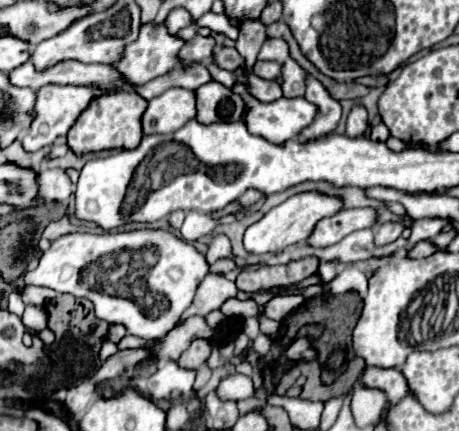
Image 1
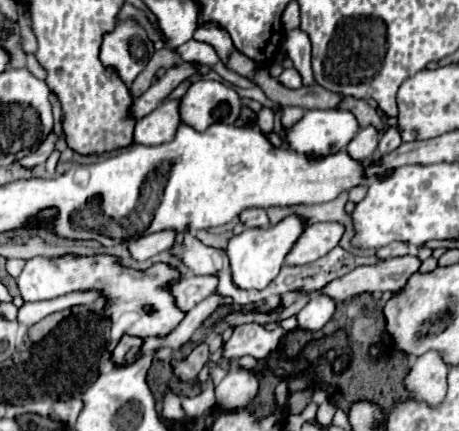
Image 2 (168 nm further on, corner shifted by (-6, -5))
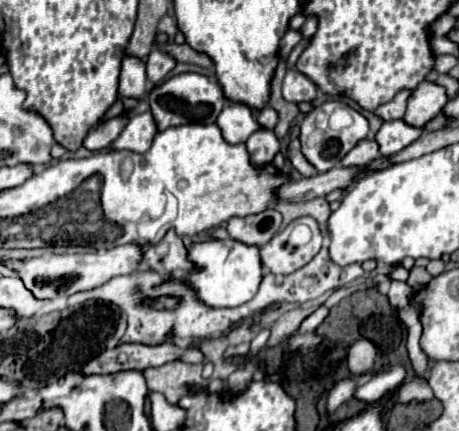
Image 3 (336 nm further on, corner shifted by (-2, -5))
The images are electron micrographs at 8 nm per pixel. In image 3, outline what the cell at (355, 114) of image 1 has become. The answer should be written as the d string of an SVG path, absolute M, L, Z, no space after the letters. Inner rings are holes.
M362 139L358 141L358 145L346 153L346 157L342 159L342 165L344 167L350 167L350 165L356 165L356 167L362 167L366 163L370 163L372 159L376 159L380 153L378 153L378 143L374 139Z

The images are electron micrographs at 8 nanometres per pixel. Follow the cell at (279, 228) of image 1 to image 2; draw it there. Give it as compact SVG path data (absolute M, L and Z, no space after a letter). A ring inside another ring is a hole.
M290 215L282 219L278 225L270 225L266 229L246 229L244 233L232 237L224 251L230 259L230 273L234 285L244 291L248 289L260 291L268 287L268 283L278 275L280 267L284 265L284 257L288 255L296 239L302 235L302 231L304 231L304 223L298 217Z

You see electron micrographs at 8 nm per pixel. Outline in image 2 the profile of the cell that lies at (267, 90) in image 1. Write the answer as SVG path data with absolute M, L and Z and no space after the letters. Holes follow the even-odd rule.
M264 107L264 109L258 113L258 123L256 123L256 125L260 127L260 131L262 131L264 135L272 133L272 129L274 129L274 113L272 113L272 109Z

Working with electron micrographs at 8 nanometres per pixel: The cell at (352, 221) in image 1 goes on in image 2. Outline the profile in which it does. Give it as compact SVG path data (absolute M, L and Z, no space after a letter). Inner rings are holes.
M314 223L302 231L302 237L294 243L294 249L286 255L288 265L306 265L324 257L334 249L344 233L344 227L338 223Z

